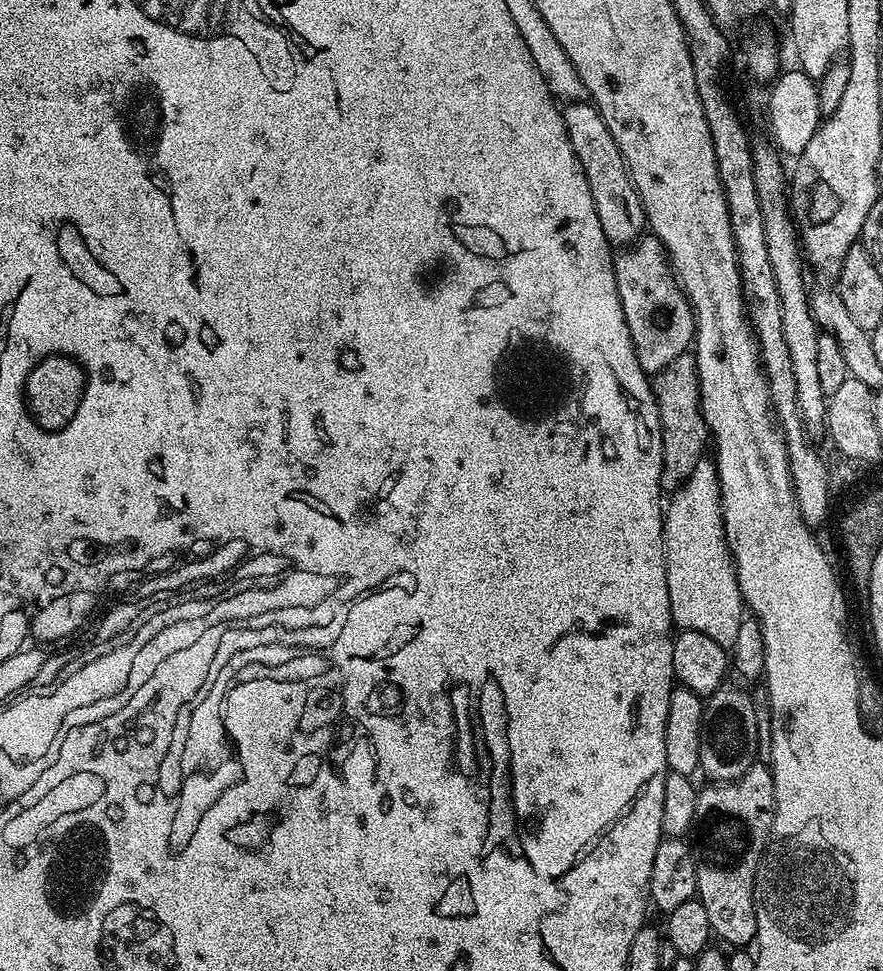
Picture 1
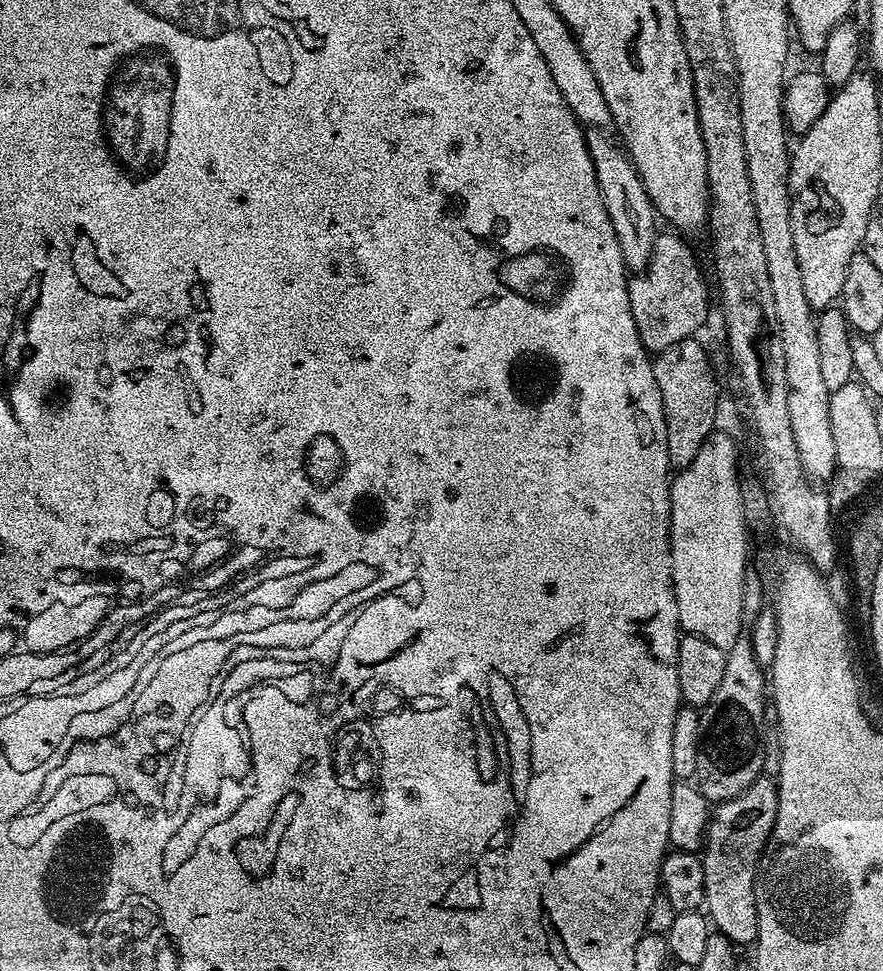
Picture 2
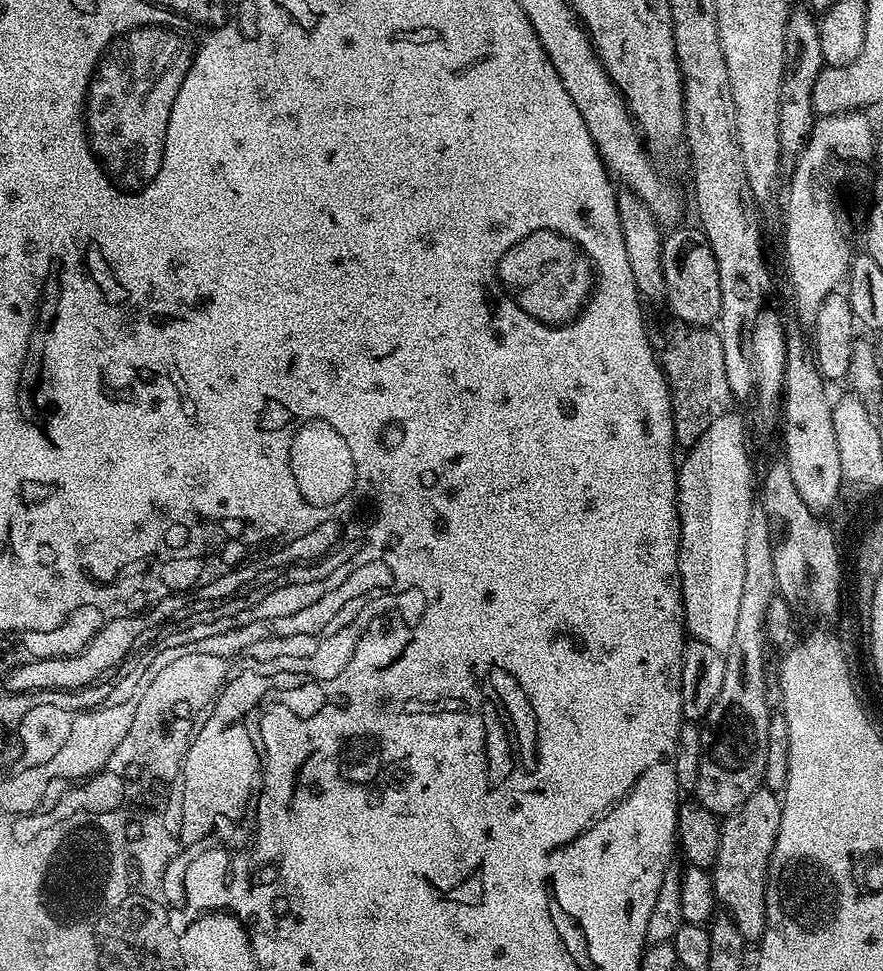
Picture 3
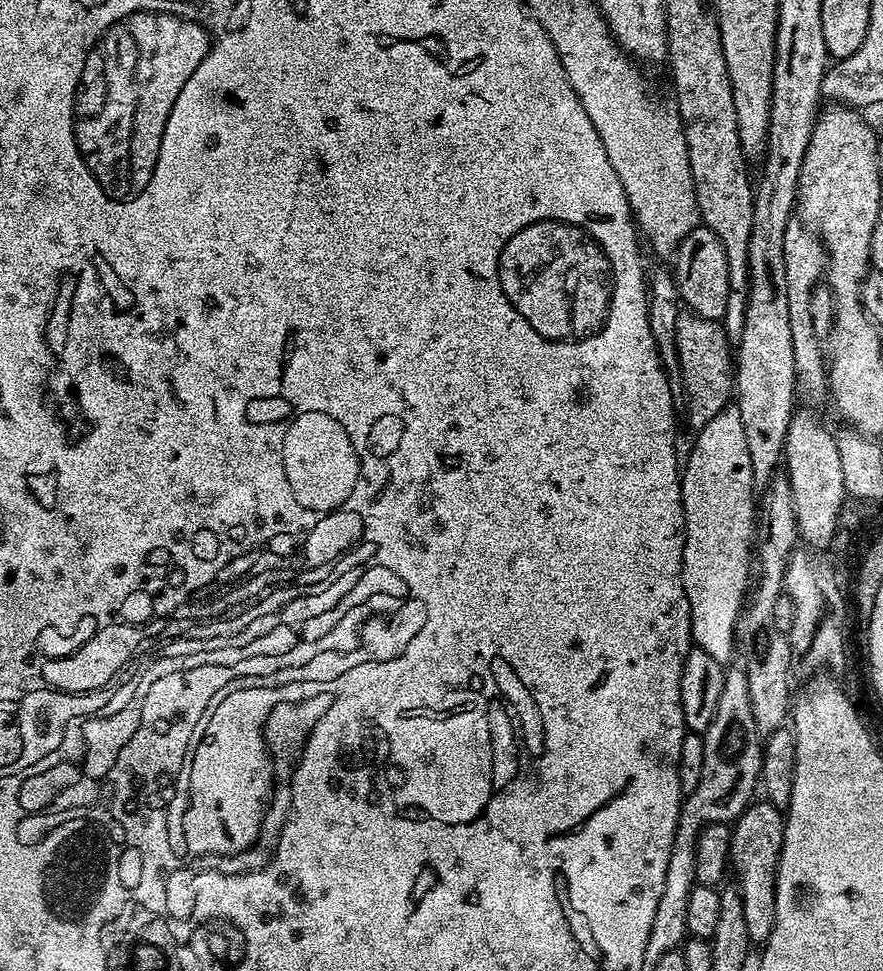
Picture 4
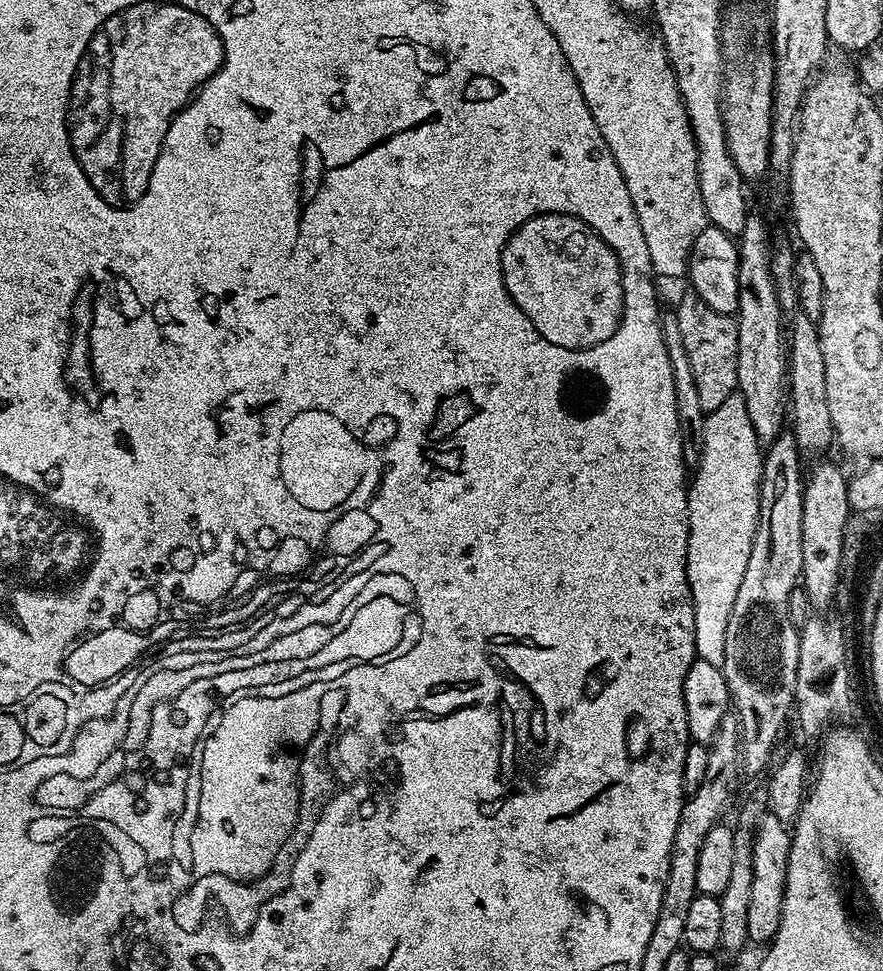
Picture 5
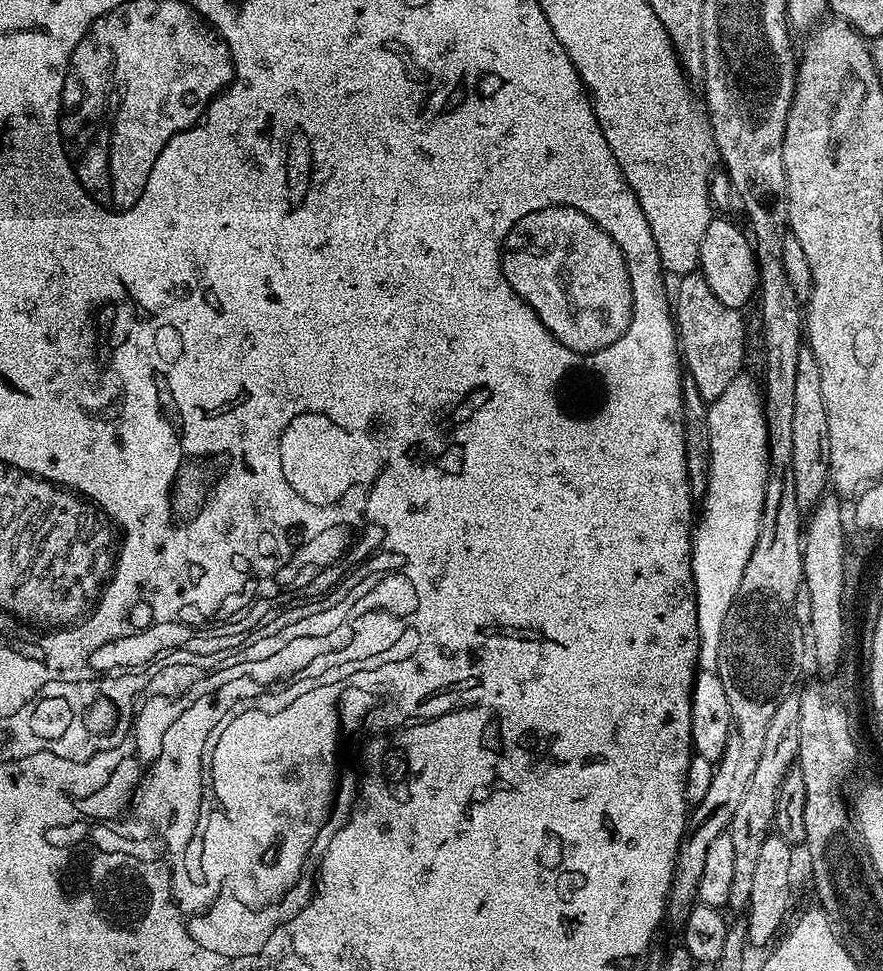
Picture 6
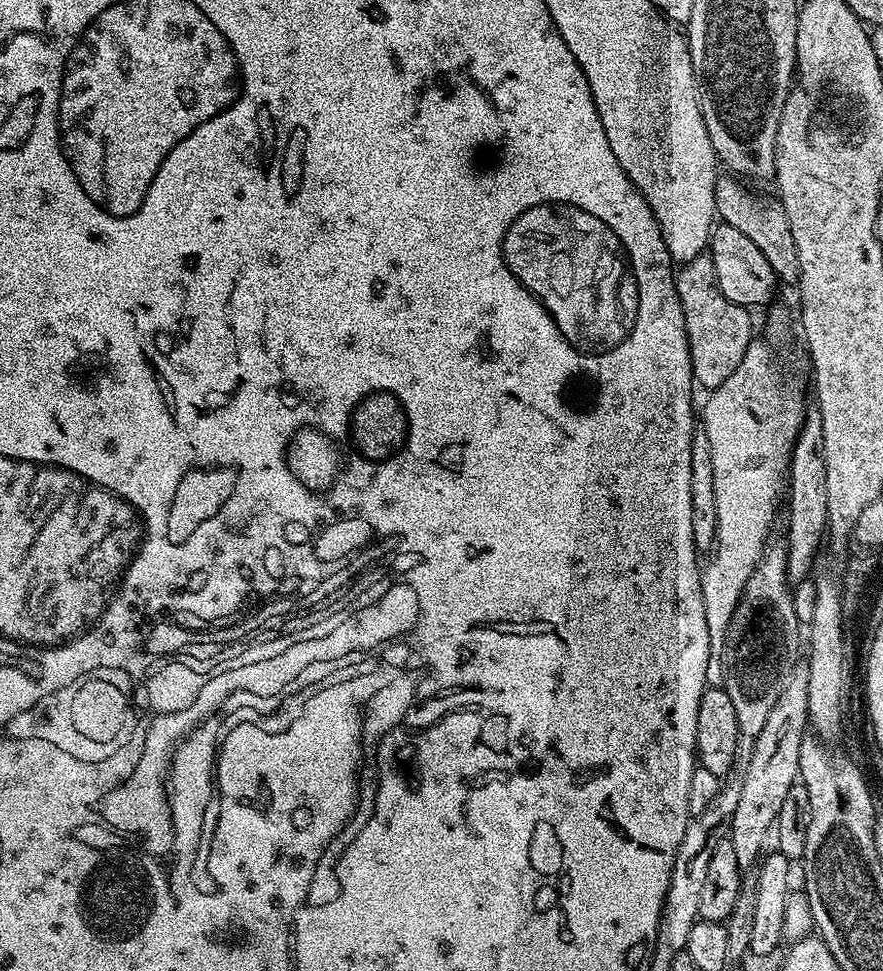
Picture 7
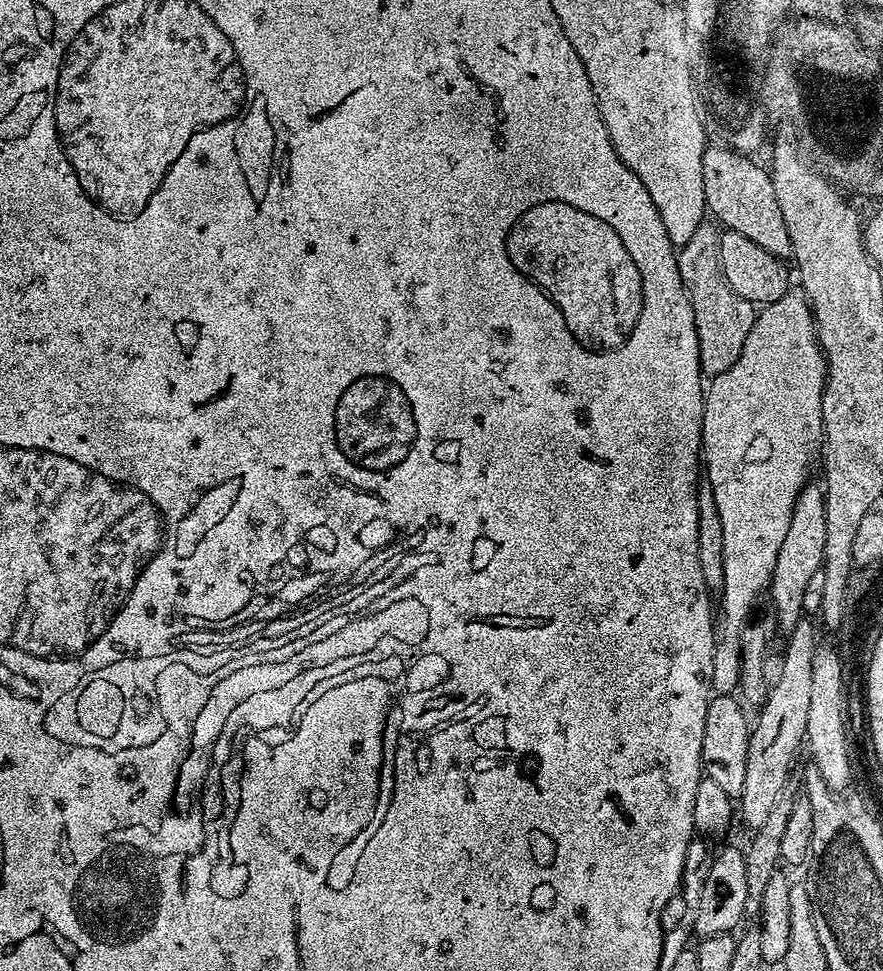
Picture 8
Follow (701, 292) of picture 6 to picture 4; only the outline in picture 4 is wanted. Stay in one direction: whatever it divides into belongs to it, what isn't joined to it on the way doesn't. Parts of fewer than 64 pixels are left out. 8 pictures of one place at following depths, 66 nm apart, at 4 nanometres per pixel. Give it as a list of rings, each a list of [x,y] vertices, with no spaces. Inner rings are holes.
[[[691,310],[680,313],[676,341],[678,362],[682,362],[682,382],[688,395],[688,424],[692,430],[699,430],[712,423],[712,419],[729,407],[733,399],[734,348],[721,321],[702,318]]]

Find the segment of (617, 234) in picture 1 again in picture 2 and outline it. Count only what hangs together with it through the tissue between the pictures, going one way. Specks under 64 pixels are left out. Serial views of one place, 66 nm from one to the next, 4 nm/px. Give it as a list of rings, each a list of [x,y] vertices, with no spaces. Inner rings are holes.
[[[589,127],[585,131],[584,141],[590,154],[590,162],[594,162],[594,174],[598,178],[598,190],[602,194],[606,214],[614,226],[614,234],[618,234],[618,250],[622,250],[624,267],[629,273],[639,274],[650,262],[650,254],[658,235],[658,217],[632,160],[608,134],[607,131]]]

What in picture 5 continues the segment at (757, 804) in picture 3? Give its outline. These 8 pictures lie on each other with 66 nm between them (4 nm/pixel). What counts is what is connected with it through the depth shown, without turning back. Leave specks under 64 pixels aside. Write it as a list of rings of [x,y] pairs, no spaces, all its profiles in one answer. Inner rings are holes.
[[[771,814],[761,815],[756,823],[756,837],[752,843],[754,886],[750,886],[750,922],[748,939],[751,943],[767,945],[776,936],[782,918],[782,898],[786,886],[786,870],[790,858],[792,834],[789,827]]]

